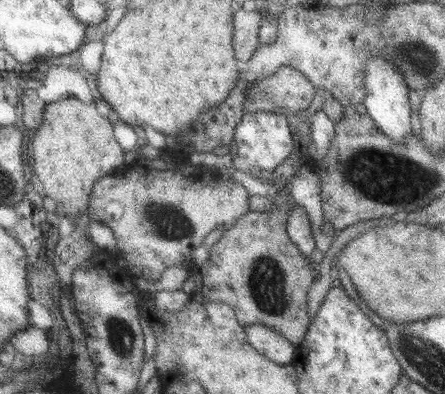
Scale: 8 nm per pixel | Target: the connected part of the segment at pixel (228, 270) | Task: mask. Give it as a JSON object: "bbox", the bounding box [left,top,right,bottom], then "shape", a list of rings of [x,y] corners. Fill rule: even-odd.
{"bbox":[190,115,318,346],"shape":[[[295,115],[288,118],[288,123],[293,140],[290,155],[271,171],[269,179],[263,179],[276,188],[273,198],[268,198],[274,209],[248,211],[236,224],[223,230],[219,241],[210,247],[207,263],[194,267],[190,278],[195,283],[196,297],[229,305],[238,325],[264,325],[297,346],[308,329],[306,295],[317,277],[318,267],[298,251],[285,230],[288,216],[285,199],[290,199],[287,179],[294,177],[303,166],[304,155],[312,143],[310,123]]]}

